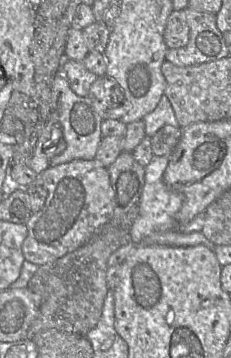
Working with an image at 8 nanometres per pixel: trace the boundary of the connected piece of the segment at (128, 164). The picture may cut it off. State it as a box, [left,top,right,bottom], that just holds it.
[27,151,145,340]

